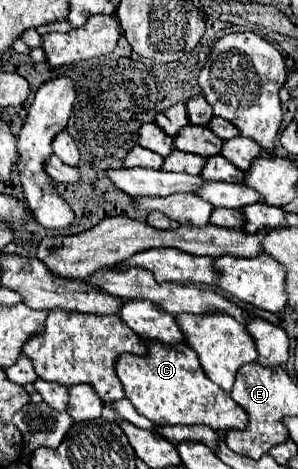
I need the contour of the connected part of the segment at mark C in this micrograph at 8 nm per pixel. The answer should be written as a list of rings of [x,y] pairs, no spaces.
[[[148,341],[148,355],[132,355],[132,353],[122,353],[116,361],[116,375],[124,385],[124,393],[130,399],[130,403],[134,405],[134,409],[148,417],[152,423],[156,425],[194,425],[194,423],[202,423],[212,427],[214,431],[226,431],[226,429],[244,429],[248,423],[248,413],[232,401],[232,397],[218,387],[216,383],[212,383],[204,369],[200,367],[198,355],[194,353],[194,349],[188,343],[178,343],[178,345],[166,345],[160,341]]]

